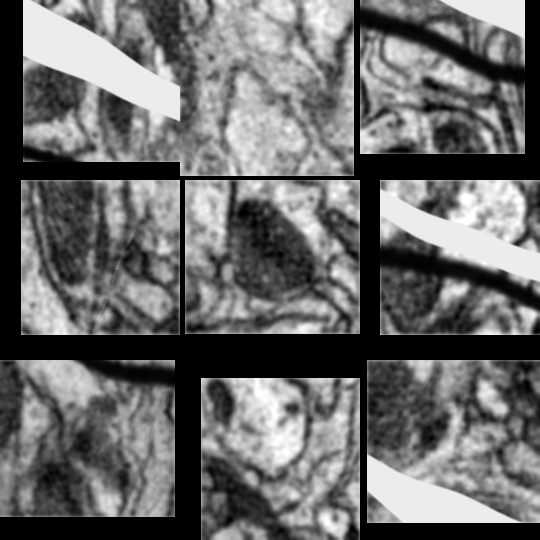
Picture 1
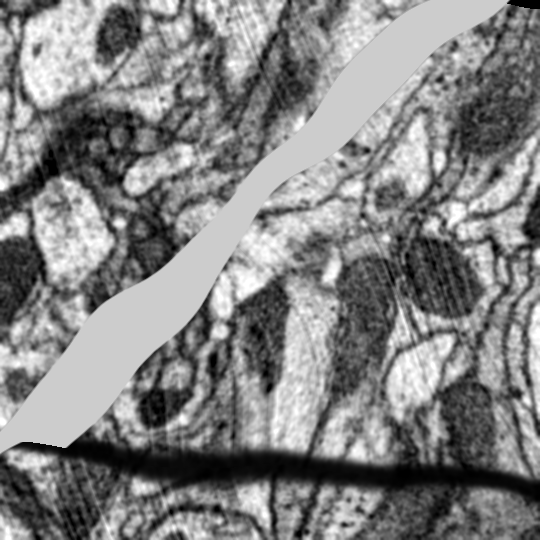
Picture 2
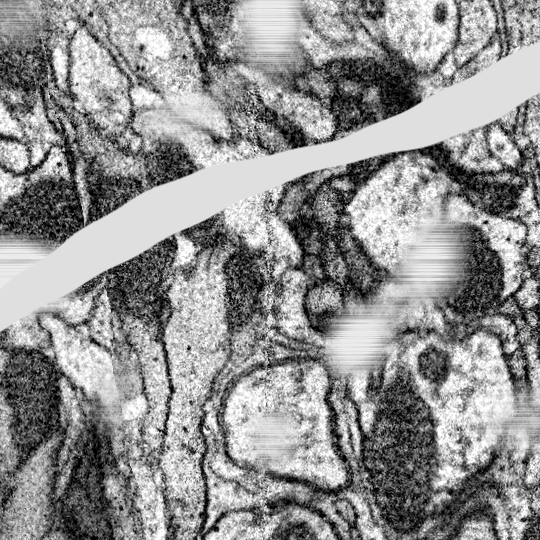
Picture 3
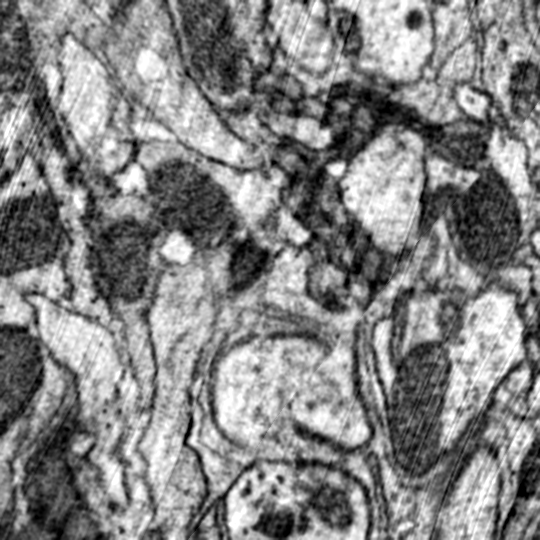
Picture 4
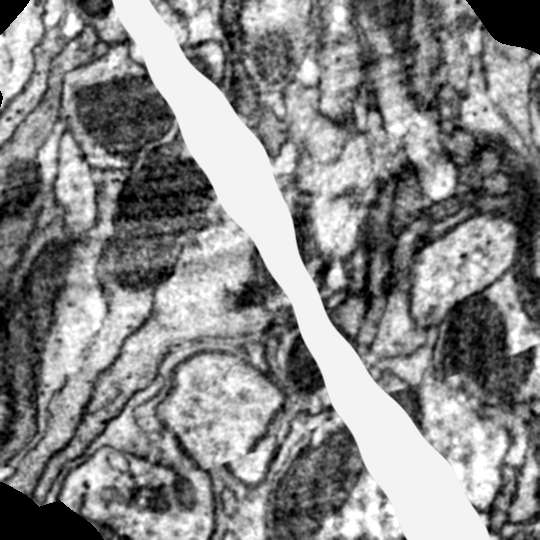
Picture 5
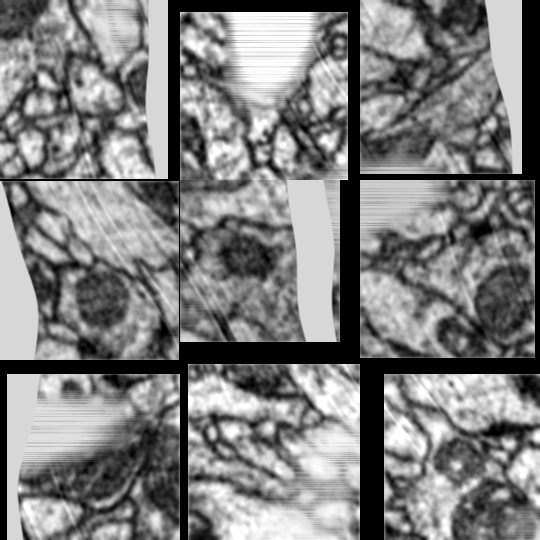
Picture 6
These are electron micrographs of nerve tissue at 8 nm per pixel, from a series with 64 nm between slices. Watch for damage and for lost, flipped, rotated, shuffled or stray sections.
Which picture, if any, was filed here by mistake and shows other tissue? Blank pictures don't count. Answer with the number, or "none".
6

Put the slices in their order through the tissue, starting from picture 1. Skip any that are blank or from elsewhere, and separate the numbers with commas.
1, 4, 3, 2, 5

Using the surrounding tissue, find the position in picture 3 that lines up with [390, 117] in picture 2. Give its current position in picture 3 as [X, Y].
[103, 12]

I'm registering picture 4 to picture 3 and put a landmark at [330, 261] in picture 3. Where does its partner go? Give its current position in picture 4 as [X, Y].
[332, 231]

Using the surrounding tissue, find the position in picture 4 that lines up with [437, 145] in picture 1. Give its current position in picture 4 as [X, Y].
[313, 512]

